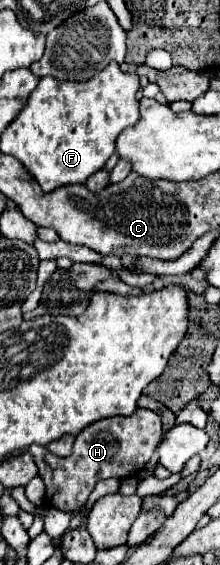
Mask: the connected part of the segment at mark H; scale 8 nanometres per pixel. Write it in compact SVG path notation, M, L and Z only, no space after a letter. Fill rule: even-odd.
M136 409L130 417L100 419L100 423L92 423L92 427L86 427L76 437L74 453L70 457L56 457L46 447L34 445L30 453L34 455L38 475L46 485L46 505L66 513L80 511L100 479L126 479L128 475L144 469L144 465L152 459L160 437L160 417L150 409Z

